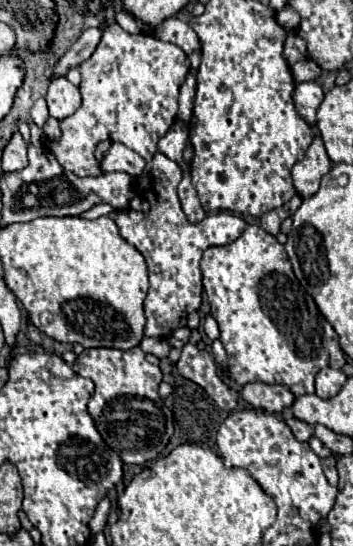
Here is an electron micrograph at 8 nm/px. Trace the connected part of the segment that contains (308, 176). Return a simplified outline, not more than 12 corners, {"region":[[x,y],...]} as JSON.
{"region":[[320,137],[292,167],[292,183],[302,199],[318,191],[332,167]]}

